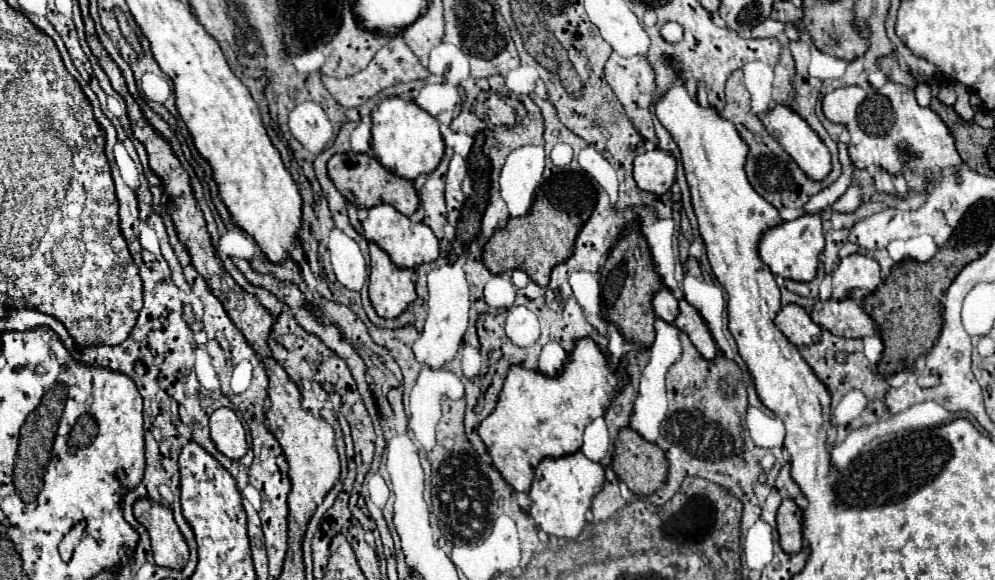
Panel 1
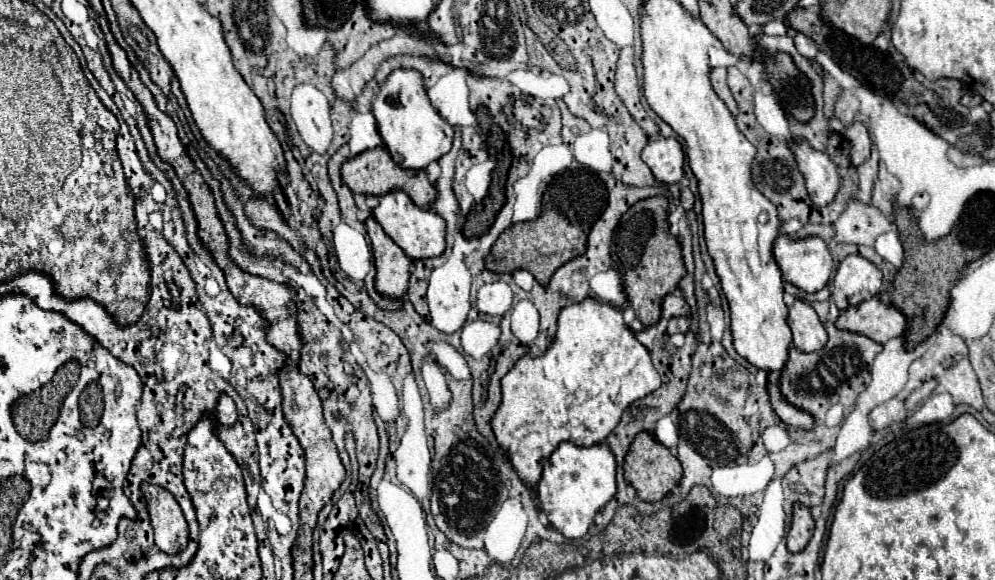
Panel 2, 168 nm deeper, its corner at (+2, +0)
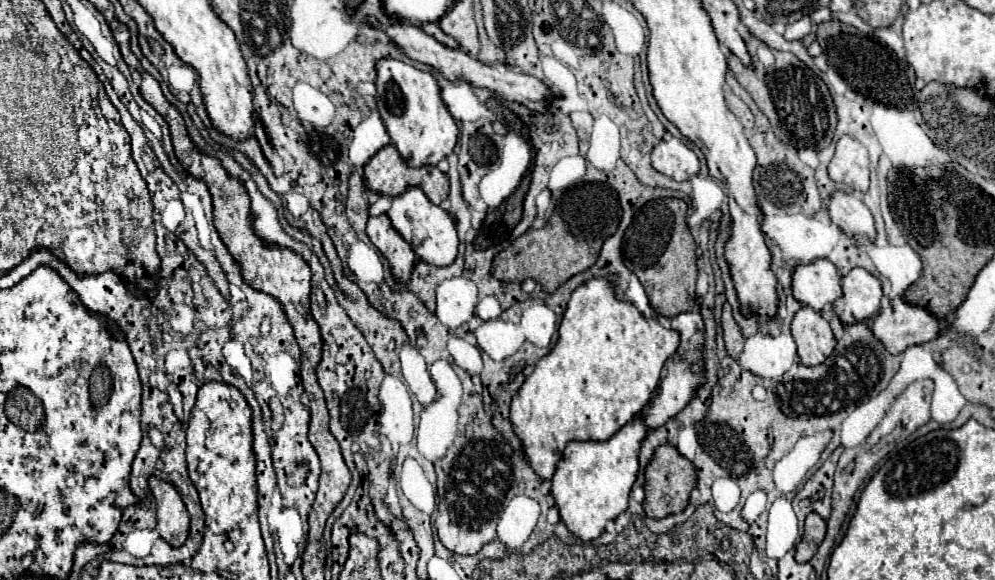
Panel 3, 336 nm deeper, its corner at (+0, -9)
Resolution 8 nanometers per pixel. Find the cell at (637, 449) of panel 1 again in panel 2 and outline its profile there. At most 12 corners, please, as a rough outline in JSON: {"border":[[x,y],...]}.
{"border":[[650,433],[636,435],[624,463],[642,501],[680,483],[682,465]]}

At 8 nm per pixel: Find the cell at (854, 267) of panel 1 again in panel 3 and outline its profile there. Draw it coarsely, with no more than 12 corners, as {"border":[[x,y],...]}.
{"border":[[862,268],[842,278],[834,312],[844,326],[880,310],[880,280]]}

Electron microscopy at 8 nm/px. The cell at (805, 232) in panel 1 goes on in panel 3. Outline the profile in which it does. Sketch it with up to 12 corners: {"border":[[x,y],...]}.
{"border":[[826,258],[796,266],[792,294],[820,312],[842,296]]}

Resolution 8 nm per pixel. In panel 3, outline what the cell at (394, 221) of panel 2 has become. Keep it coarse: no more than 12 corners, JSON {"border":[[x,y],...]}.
{"border":[[420,188],[396,196],[394,230],[422,262],[448,266],[458,254],[454,220]]}

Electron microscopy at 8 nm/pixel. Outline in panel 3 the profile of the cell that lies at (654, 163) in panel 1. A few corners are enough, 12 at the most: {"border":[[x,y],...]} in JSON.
{"border":[[674,136],[654,146],[654,170],[684,182],[700,170],[694,150]]}

